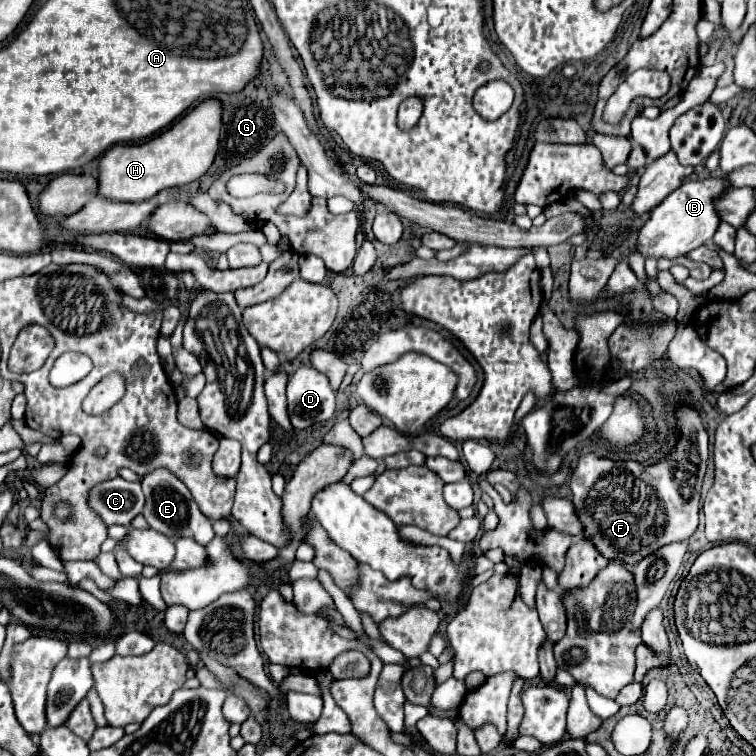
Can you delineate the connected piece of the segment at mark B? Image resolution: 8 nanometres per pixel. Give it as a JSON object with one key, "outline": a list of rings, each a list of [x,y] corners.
{"outline":[[[727,175],[723,177],[707,177],[699,181],[685,181],[679,189],[675,189],[661,205],[657,205],[651,213],[647,223],[639,231],[639,243],[637,249],[647,257],[667,257],[675,259],[681,255],[687,255],[689,251],[701,247],[703,243],[709,243],[715,235],[715,231],[721,225],[719,209],[715,203],[719,197],[731,187],[731,181]]]}

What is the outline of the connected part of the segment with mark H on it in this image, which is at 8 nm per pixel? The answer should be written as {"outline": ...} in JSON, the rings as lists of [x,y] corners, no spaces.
{"outline":[[[205,99],[191,109],[183,119],[171,125],[165,133],[133,145],[113,145],[99,163],[99,195],[117,201],[147,201],[161,189],[187,185],[201,179],[213,165],[219,153],[223,125],[223,103],[219,99]]]}

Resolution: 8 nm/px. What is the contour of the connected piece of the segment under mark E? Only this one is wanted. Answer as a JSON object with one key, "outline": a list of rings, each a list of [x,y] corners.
{"outline":[[[157,469],[157,471],[153,471],[153,473],[149,473],[141,479],[141,487],[143,487],[143,493],[145,493],[143,515],[145,515],[151,529],[167,535],[169,539],[191,537],[201,545],[205,545],[213,539],[215,531],[211,527],[211,521],[199,511],[189,489],[173,473],[169,473],[167,469]]]}

